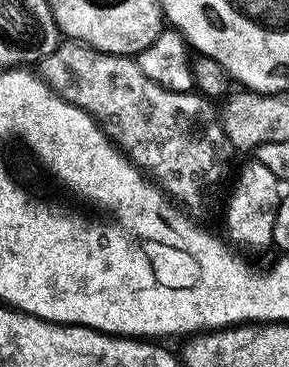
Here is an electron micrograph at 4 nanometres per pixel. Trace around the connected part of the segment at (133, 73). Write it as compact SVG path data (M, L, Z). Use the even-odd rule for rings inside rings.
M76 41L62 42L55 50L48 52L40 60L39 73L63 98L88 111L142 172L152 176L170 196L175 195L173 197L188 212L202 217L216 205L225 187L235 149L221 124L218 108L213 108L206 96L193 91L163 89L163 85L151 81L151 77L139 69L136 58L108 55Z

